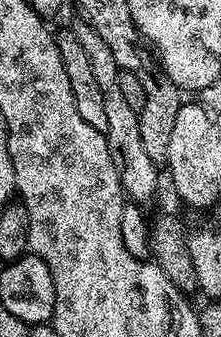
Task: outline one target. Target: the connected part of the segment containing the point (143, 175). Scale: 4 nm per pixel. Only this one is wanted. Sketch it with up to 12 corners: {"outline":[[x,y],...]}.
{"outline":[[90,25],[72,26],[103,91],[111,163],[130,202],[157,193],[159,166],[147,155],[121,68]]}

